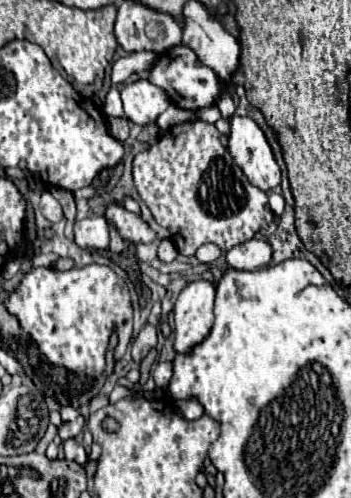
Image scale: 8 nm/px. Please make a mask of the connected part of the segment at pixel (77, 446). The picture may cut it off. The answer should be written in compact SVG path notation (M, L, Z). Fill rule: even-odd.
M77 438L65 440L65 442L63 442L63 452L65 452L65 458L67 458L67 460L73 460L73 462L77 462L77 464L81 464L81 466L87 464L87 454L85 454L85 450L83 450L81 440L77 440Z

